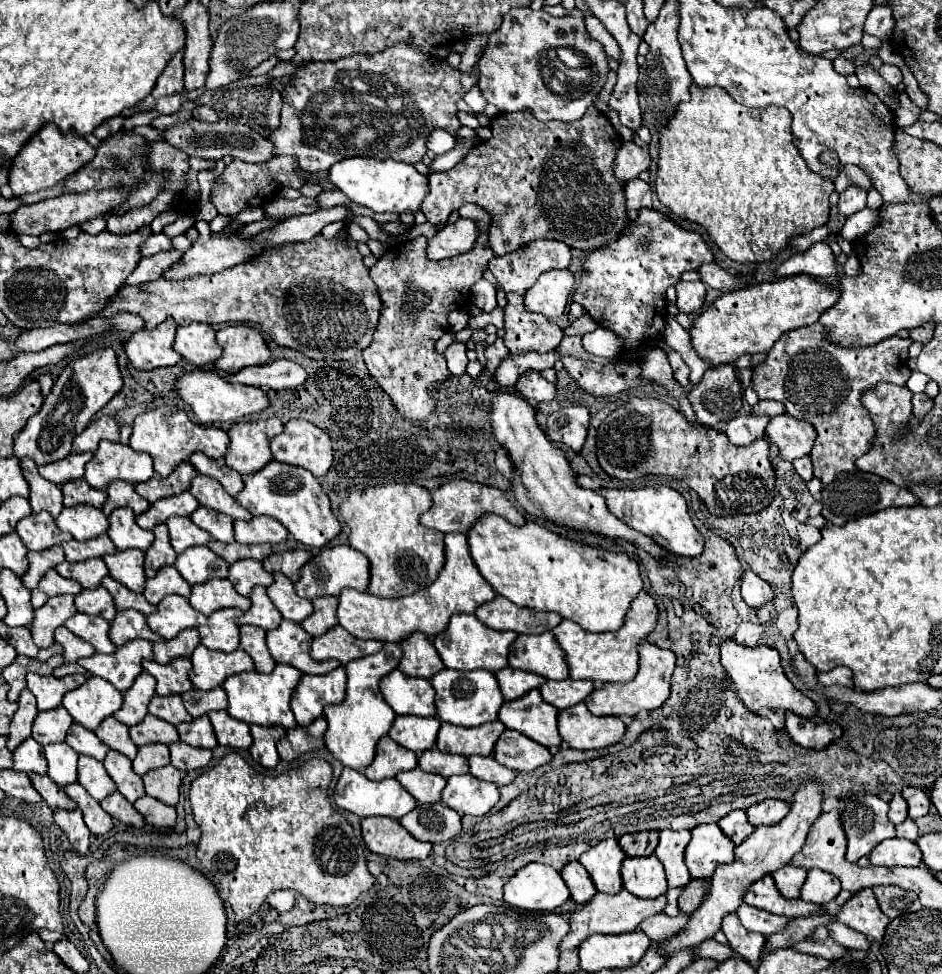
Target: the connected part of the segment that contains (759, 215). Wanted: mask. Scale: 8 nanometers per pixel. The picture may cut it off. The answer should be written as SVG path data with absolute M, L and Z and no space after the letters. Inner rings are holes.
M695 82L689 88L691 100L681 102L667 122L663 130L659 132L659 162L657 162L657 178L655 178L655 192L663 206L667 206L675 216L691 220L701 224L713 238L713 242L723 250L723 254L737 262L769 262L773 256L777 256L779 250L785 248L789 236L811 232L817 226L823 226L829 220L829 194L833 192L833 182L829 178L821 178L815 172L809 170L807 162L801 158L797 146L793 144L791 136L791 114L785 108L769 106L769 108L747 108L743 104L737 104L727 90L723 88L701 88Z

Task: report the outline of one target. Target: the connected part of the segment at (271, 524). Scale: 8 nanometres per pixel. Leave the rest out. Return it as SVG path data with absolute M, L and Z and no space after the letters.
M253 516L249 522L235 520L235 540L241 544L279 544L285 542L287 530L269 516Z

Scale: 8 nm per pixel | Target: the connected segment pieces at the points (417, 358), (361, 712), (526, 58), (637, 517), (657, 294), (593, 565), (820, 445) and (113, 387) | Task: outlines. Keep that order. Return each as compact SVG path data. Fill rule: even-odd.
M472 203L463 205L458 212L463 218L475 218L479 224L479 242L473 250L449 260L429 260L427 238L417 236L395 244L395 250L391 246L371 268L371 278L379 288L383 308L373 342L363 350L363 360L369 374L391 398L397 414L409 420L425 420L435 412L437 400L431 394L451 378L445 356L435 352L435 342L449 330L447 314L469 306L473 284L483 278L489 260L495 256L489 246L489 212Z
M387 642L381 652L349 662L345 666L345 670L347 670L345 702L325 706L325 710L323 710L323 716L329 724L327 732L325 732L325 746L347 768L363 772L375 758L377 740L381 736L385 736L389 732L389 726L393 724L395 712L383 700L383 696L379 692L379 680L397 668L399 658L401 658L401 648L397 644Z
M577 8L563 18L553 18L545 10L509 10L501 28L489 36L485 54L479 58L479 68L479 90L489 104L495 104L499 112L531 110L541 122L571 122L581 118L599 96L609 76L607 52L599 40L591 38L585 28L585 16ZM557 48L573 48L581 52L587 58L587 66L583 70L553 68L551 60L555 58Z
M661 486L661 490L655 488L641 488L641 490L605 490L603 492L609 512L615 514L619 520L623 520L633 530L639 530L641 534L649 536L659 544L661 548L669 550L675 556L693 558L699 556L703 550L703 536L695 530L689 514L685 498L675 492L669 486Z
M653 208L639 210L637 220L623 228L613 244L591 250L583 262L583 272L571 300L581 304L597 324L611 328L623 340L623 352L621 362L613 362L611 366L563 356L561 362L573 384L591 396L615 396L629 388L655 384L641 376L641 364L645 354L655 348L651 340L663 336L665 330L665 290L677 284L685 270L697 270L703 262L713 262L713 252L701 234L685 230L667 214Z
M485 514L467 532L469 552L493 590L517 606L551 610L589 632L609 632L623 624L631 600L643 588L639 566L625 552L573 542L537 522L515 526L499 514Z
M821 324L803 326L799 330L783 334L775 346L769 350L767 360L757 368L757 374L753 374L753 388L759 396L759 400L777 400L783 402L787 408L787 414L799 420L809 422L817 430L817 442L811 450L811 462L815 478L819 478L823 484L829 484L837 478L841 472L857 470L855 462L859 456L863 456L871 446L875 438L875 426L873 420L867 416L867 412L861 406L861 392L871 388L879 380L891 380L893 384L905 385L909 380L911 370L907 368L907 348L911 346L911 338L899 338L893 336L885 342L879 342L877 346L865 346L861 350L841 350L837 346L829 346L825 338L821 338Z
M111 348L95 350L93 354L75 358L55 380L51 394L43 400L41 410L29 418L27 426L15 438L15 456L29 456L37 464L49 464L65 458L71 452L71 442L91 422L93 414L103 408L123 386L117 368L117 356Z

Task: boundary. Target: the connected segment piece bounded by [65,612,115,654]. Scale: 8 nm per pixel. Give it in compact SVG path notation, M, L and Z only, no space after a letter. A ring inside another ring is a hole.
M77 612L75 616L71 616L65 626L79 638L83 638L85 642L89 642L95 652L103 652L103 654L111 654L115 650L113 642L109 640L109 622L99 618L99 616L89 616L83 612Z

